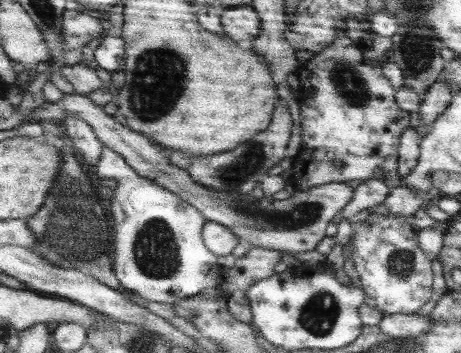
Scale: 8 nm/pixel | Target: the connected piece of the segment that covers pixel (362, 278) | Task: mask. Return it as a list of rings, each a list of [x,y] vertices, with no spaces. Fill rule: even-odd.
[[[404,180],[397,187],[392,187],[387,197],[382,201],[385,209],[389,211],[389,216],[374,216],[369,213],[368,217],[360,223],[351,224],[353,231],[352,237],[349,238],[351,245],[350,259],[353,267],[357,272],[360,290],[363,296],[373,300],[373,307],[382,313],[387,314],[413,314],[428,300],[433,297],[432,270],[430,261],[423,256],[423,252],[417,248],[416,232],[410,222],[411,217],[419,209],[419,206],[431,198],[434,192],[417,193],[410,190]]]

